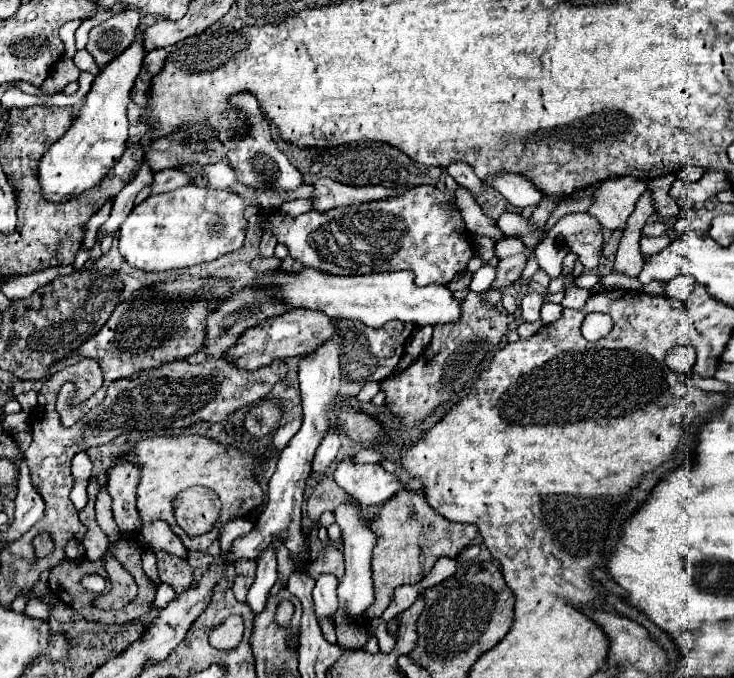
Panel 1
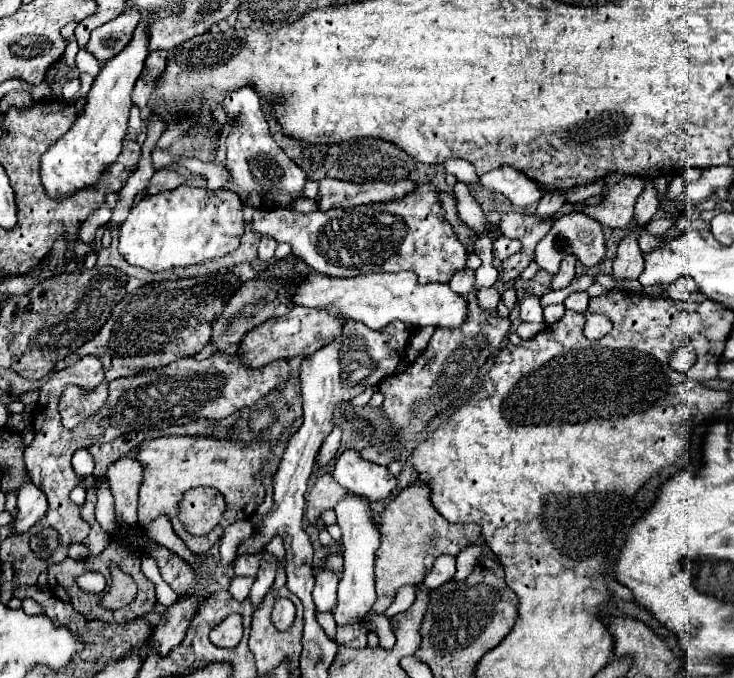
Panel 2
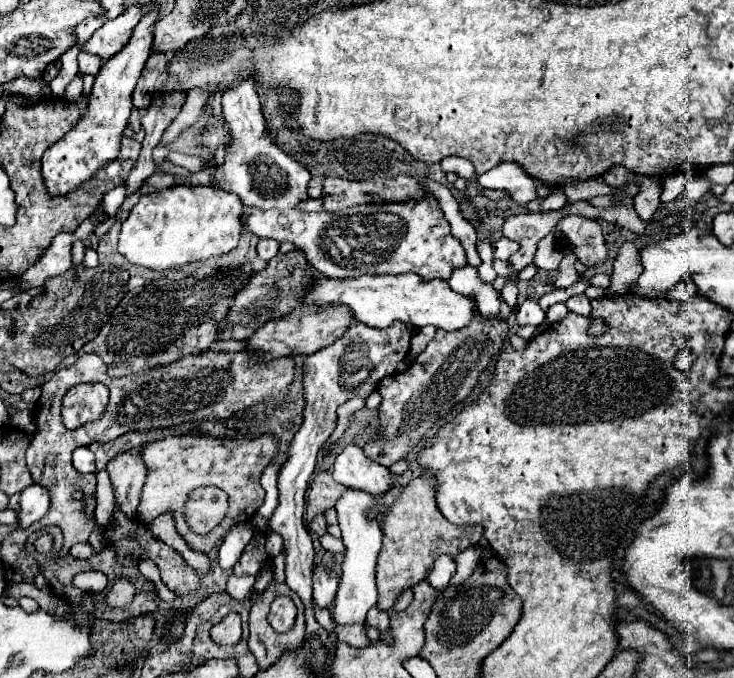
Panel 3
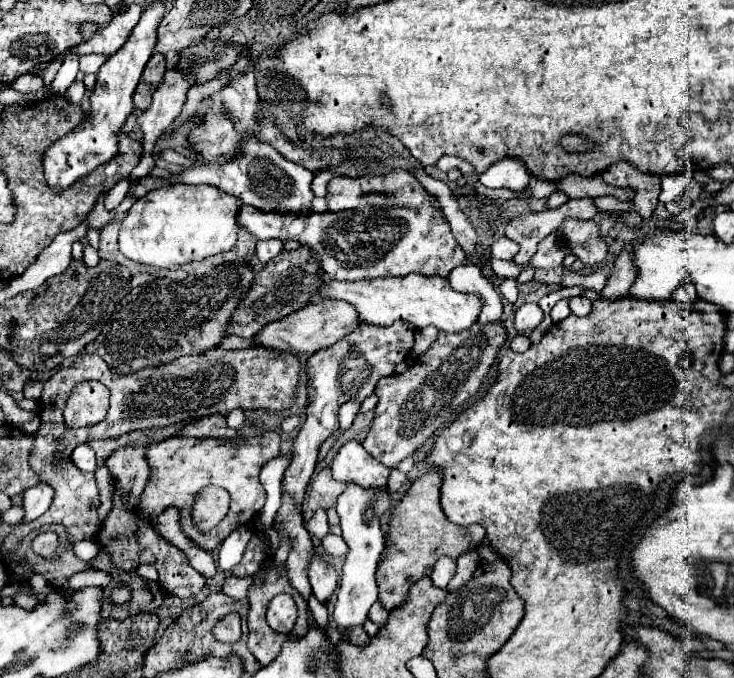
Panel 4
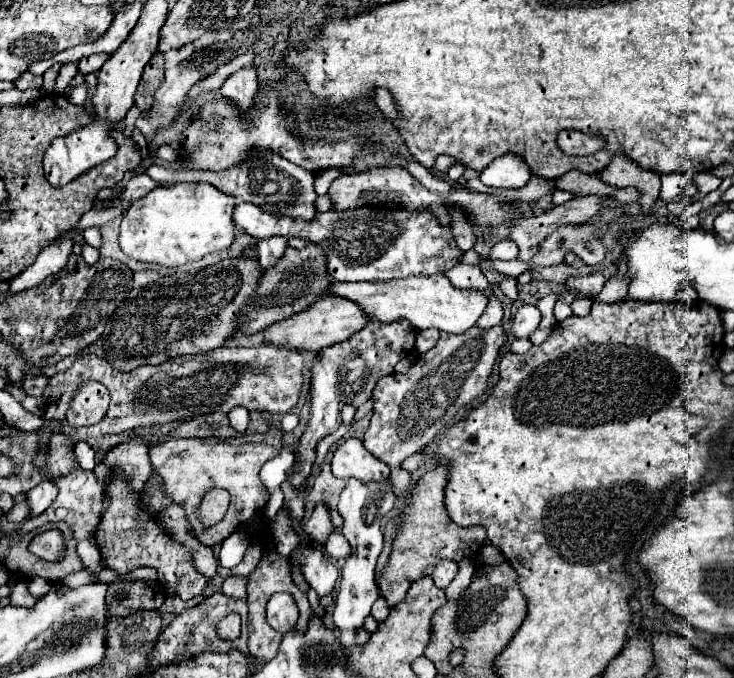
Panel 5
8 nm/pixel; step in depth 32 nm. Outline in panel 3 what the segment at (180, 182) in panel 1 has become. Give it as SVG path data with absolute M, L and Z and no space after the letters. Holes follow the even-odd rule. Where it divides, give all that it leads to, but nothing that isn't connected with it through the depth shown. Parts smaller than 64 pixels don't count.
M152 174L144 186L138 190L138 194L148 194L148 192L158 192L164 188L170 188L176 184L176 176L174 174Z

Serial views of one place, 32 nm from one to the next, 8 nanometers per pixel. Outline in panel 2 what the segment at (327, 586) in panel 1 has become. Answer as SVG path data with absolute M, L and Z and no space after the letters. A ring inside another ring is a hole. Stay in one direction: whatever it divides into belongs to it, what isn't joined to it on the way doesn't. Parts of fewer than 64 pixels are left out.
M318 570L314 576L314 604L318 612L332 612L336 606L336 586L338 586L338 576L328 572L328 570Z

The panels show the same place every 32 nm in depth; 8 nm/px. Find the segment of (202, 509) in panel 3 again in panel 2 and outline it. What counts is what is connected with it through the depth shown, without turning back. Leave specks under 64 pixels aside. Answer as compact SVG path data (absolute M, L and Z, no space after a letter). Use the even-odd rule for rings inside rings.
M192 488L184 494L180 503L180 520L186 528L192 528L194 534L210 532L226 510L224 496L214 488Z

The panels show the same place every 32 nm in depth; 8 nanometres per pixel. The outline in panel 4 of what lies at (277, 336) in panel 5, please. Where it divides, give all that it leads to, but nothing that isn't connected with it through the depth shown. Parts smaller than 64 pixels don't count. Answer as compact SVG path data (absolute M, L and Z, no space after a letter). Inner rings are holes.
M320 300L320 302L310 302L306 308L300 308L292 314L288 314L286 318L282 318L280 322L272 322L268 326L264 326L258 332L260 344L274 348L274 350L288 350L288 352L308 352L314 354L322 348L328 348L332 344L336 344L338 340L342 340L346 334L352 332L352 328L358 328L360 324L364 324L358 316L358 310L352 304L346 304L344 300Z

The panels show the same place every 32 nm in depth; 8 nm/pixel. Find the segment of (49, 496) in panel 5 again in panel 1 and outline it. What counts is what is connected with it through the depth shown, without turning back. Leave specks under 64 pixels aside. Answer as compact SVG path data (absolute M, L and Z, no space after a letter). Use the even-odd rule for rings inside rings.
M24 457L20 462L18 491L16 494L16 514L8 528L8 534L4 536L4 542L20 538L24 532L28 532L42 516L44 516L44 500L40 492L32 486L30 472Z

